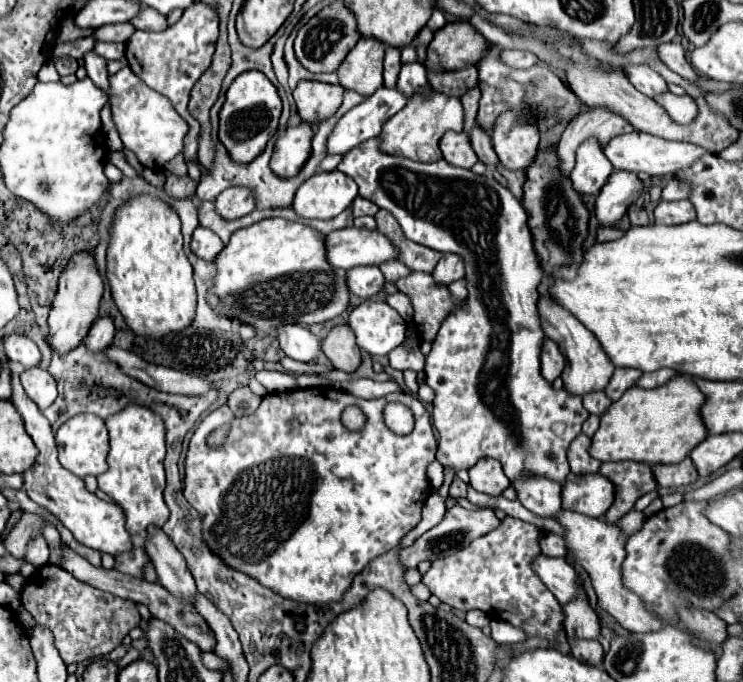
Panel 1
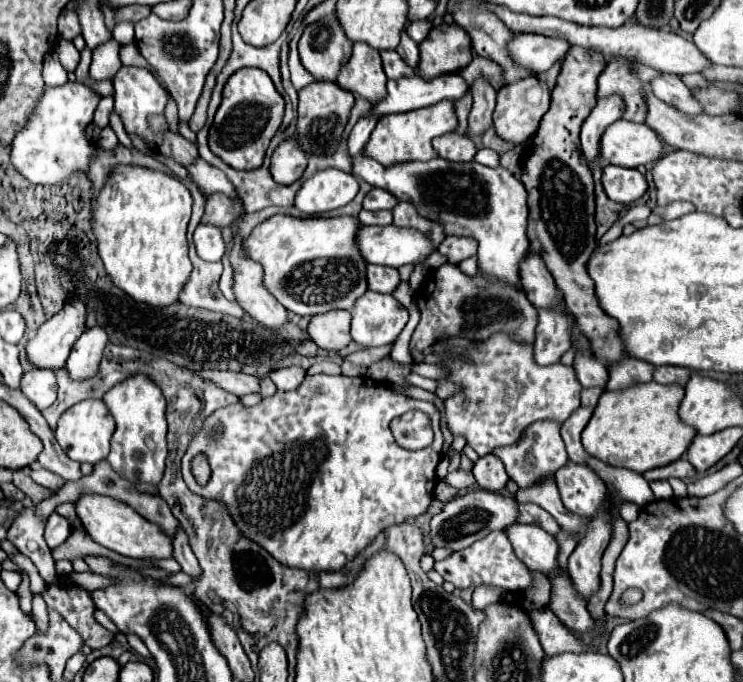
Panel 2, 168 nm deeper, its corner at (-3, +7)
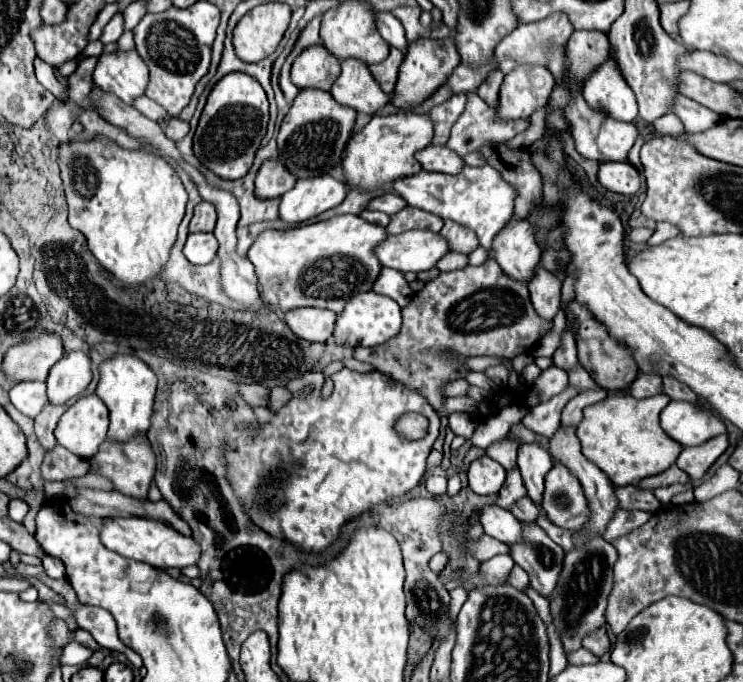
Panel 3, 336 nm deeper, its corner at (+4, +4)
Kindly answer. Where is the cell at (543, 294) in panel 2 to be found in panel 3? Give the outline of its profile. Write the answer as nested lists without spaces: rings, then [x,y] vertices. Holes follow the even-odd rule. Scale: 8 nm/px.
[[[513,219],[509,231],[501,231],[493,241],[493,257],[511,279],[529,283],[541,259],[541,247],[533,239],[533,227]]]

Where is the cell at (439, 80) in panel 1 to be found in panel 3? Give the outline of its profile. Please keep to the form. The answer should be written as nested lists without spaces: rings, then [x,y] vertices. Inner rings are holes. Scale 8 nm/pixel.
[[[491,71],[489,77],[481,83],[481,87],[477,89],[477,95],[489,105],[489,107],[497,107],[497,91],[503,83],[503,75],[501,71]]]

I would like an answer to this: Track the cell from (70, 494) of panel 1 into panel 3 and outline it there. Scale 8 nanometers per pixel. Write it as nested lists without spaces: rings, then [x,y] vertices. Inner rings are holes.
[[[107,517],[107,521],[101,527],[101,543],[123,557],[149,563],[157,569],[165,567],[183,569],[187,565],[195,565],[199,559],[199,547],[191,537],[179,535],[161,521],[141,517]]]

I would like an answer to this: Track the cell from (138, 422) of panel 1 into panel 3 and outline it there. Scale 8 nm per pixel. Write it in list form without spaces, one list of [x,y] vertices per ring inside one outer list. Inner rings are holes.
[[[115,355],[113,359],[101,363],[101,381],[97,385],[95,395],[109,409],[109,419],[111,419],[109,433],[107,433],[109,441],[127,443],[135,435],[147,435],[151,427],[155,387],[157,387],[155,373],[141,359],[133,355]]]

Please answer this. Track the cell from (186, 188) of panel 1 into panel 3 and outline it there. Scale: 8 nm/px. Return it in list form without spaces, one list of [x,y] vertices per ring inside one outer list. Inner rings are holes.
[[[171,117],[167,123],[161,123],[161,125],[163,125],[165,135],[173,141],[181,141],[189,133],[189,123],[181,121],[179,117]]]

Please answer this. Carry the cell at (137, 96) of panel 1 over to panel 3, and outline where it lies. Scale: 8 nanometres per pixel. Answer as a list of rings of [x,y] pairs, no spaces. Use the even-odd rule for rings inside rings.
[[[137,51],[101,55],[93,71],[93,81],[105,91],[133,105],[137,97],[145,95],[149,85],[149,71]]]

